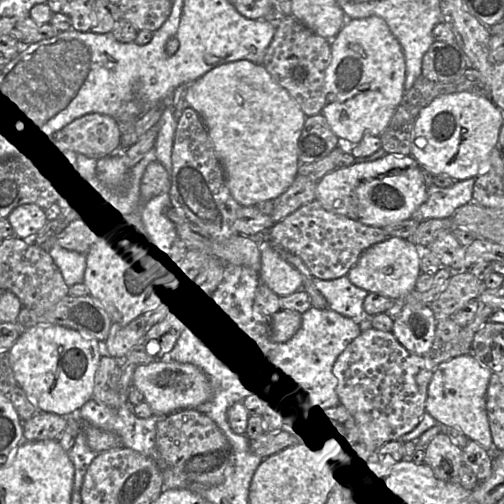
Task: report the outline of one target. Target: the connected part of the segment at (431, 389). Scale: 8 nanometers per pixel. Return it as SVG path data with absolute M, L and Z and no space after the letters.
M471 353L440 363L432 371L425 404L425 411L439 424L460 430L488 452L494 449L486 412L486 392L492 373Z

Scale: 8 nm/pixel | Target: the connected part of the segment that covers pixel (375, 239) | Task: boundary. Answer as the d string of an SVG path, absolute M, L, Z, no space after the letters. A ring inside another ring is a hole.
M315 199L274 223L267 231L266 238L270 245L278 245L299 257L313 277L334 280L347 276L361 254L369 247L386 240L388 235L383 228L368 226L331 213Z

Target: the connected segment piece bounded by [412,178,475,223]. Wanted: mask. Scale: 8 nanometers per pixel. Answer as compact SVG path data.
M469 178L455 181L447 188L427 187L427 199L413 213L412 219L420 223L433 218L451 218L457 208L472 201L474 182L475 178Z

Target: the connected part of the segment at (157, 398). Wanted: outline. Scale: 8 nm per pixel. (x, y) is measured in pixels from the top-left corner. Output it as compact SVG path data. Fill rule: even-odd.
M177 361L137 365L133 373L133 386L142 392L154 415L167 416L180 410L196 409L212 397L206 375L193 364Z

